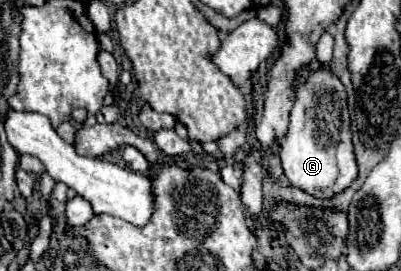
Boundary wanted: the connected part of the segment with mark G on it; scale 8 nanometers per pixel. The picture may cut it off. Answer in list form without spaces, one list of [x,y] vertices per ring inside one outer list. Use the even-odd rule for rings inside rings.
[[[316,69],[294,89],[288,131],[278,139],[280,161],[288,181],[310,195],[332,197],[344,191],[358,175],[352,145],[352,119],[348,113],[346,87],[330,69]]]

